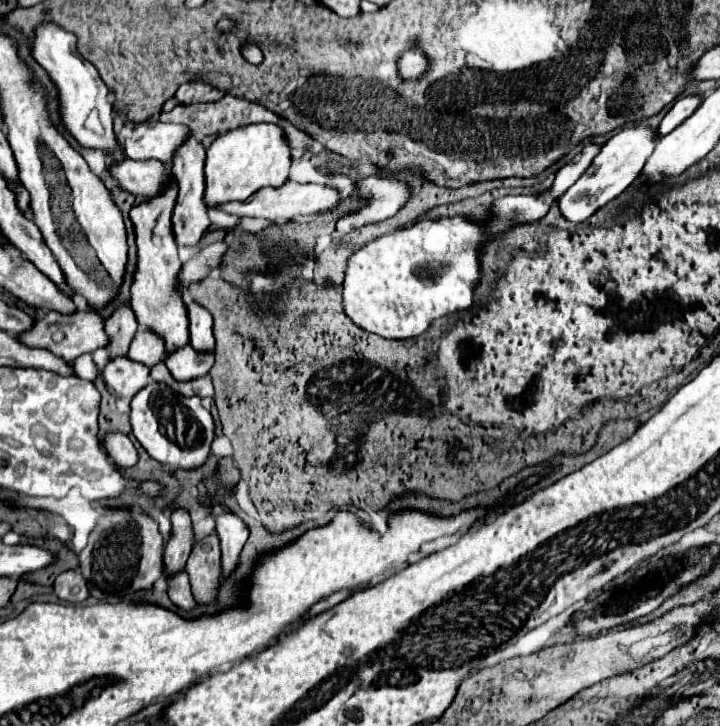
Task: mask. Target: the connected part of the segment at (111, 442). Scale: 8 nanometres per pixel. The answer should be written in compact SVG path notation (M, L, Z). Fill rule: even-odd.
M114 432L114 434L108 434L106 440L104 440L104 450L106 454L122 468L128 468L128 466L134 466L138 456L136 456L136 448L134 444L130 442L128 436L120 434L120 432Z

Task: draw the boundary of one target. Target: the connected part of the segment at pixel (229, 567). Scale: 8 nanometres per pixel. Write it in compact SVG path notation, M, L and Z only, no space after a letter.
M232 510L214 514L214 522L216 522L216 534L220 538L220 546L222 546L224 576L228 576L238 562L238 554L240 554L244 542L248 540L250 530L248 530L246 522Z

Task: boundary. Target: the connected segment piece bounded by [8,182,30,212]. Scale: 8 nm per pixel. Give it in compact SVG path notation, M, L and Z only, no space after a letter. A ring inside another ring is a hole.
M8 182L8 186L16 192L16 202L18 202L18 208L20 208L22 212L26 212L26 210L28 210L28 202L30 202L28 192L26 192L24 188L20 188L18 184L10 184L10 182Z

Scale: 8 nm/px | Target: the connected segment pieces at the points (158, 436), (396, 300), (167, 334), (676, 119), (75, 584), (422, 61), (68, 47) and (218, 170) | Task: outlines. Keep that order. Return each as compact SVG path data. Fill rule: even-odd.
M150 380L150 384L132 398L130 424L136 440L154 460L182 470L200 468L208 460L210 444L216 436L214 418L210 410L202 406L198 396L184 398L166 384L158 384L154 380Z
M586 142L582 152L576 154L570 164L562 166L556 174L556 180L550 188L548 194L540 194L540 196L504 196L500 200L496 200L492 204L492 224L488 228L478 228L472 222L468 222L464 216L454 216L454 218L440 218L440 220L424 220L418 222L416 226L408 228L408 230L398 230L386 236L376 238L374 242L366 244L364 248L356 250L350 258L348 258L348 270L346 270L346 278L344 278L344 312L346 316L352 318L354 324L358 324L360 328L364 328L366 332L378 334L382 338L414 338L418 334L422 334L430 322L434 318L440 318L448 312L454 310L464 310L468 308L474 298L472 298L472 290L480 278L480 266L478 266L478 248L480 244L494 232L506 230L510 224L516 222L536 222L542 216L546 216L550 204L554 198L562 196L588 168L588 164L592 164L596 152L600 152L602 144L596 142Z
M172 184L160 196L132 208L130 218L136 230L138 242L138 272L132 284L132 310L136 312L136 322L156 332L164 340L166 354L172 354L176 348L182 348L190 342L188 330L188 310L182 300L182 292L176 292L176 276L180 274L182 262L178 258L178 246L172 236L172 208L176 202L178 188Z
M688 94L684 98L678 98L676 104L668 110L668 114L664 116L662 124L658 126L658 134L664 136L668 132L672 132L678 124L682 124L690 114L694 114L694 110L700 106L702 96L700 94Z
M78 570L62 572L54 582L54 594L66 602L82 602L88 598L86 580Z
M412 44L398 56L396 66L400 80L418 80L430 70L430 58L426 56L420 44Z
M42 24L36 30L34 60L48 72L50 80L54 82L54 86L58 90L60 118L62 118L64 130L72 138L76 138L76 142L82 148L96 148L112 158L116 158L116 154L126 158L124 150L118 144L114 130L112 130L112 104L108 98L110 90L98 76L98 70L78 54L76 36L54 24Z
M248 124L220 134L206 150L206 206L224 204L232 200L246 200L264 186L280 188L288 182L292 166L292 152L286 132L280 124Z

